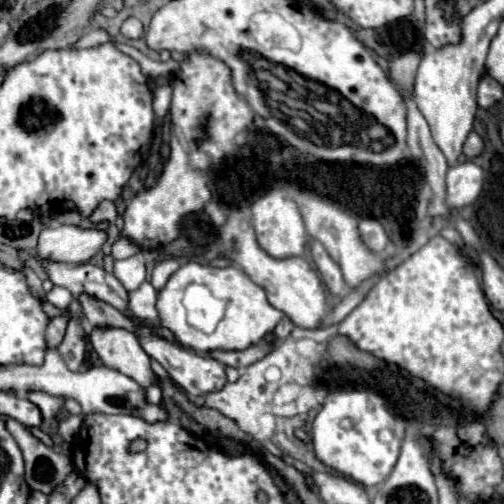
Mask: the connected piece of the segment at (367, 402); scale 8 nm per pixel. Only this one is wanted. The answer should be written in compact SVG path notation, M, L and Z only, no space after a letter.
M372 390L330 392L314 418L312 442L320 462L362 486L380 484L392 472L400 456L400 438L394 434L394 418L384 398Z

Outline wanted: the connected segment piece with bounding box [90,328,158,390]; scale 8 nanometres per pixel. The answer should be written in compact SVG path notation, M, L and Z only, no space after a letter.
M94 328L90 332L90 342L104 366L130 376L142 384L144 390L152 384L158 384L158 376L150 368L150 356L142 350L132 332L120 328Z

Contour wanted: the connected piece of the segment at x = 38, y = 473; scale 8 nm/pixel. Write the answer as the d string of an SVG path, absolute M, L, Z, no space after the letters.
M6 418L6 428L18 442L24 460L26 460L26 482L32 490L40 490L44 494L52 494L66 476L74 470L74 464L62 452L48 448L38 438L34 438L26 426L20 422Z

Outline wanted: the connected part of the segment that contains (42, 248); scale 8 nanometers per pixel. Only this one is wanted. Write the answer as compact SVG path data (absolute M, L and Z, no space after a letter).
M58 226L44 228L38 236L36 258L38 260L62 260L68 264L84 264L96 252L100 252L106 240L104 230L88 228L82 230L78 226Z

